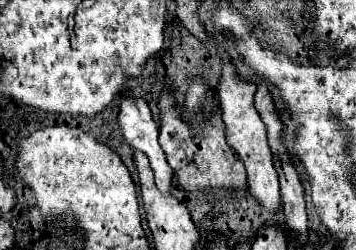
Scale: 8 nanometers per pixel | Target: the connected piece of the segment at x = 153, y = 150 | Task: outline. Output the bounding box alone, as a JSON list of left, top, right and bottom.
[118,97,172,193]

